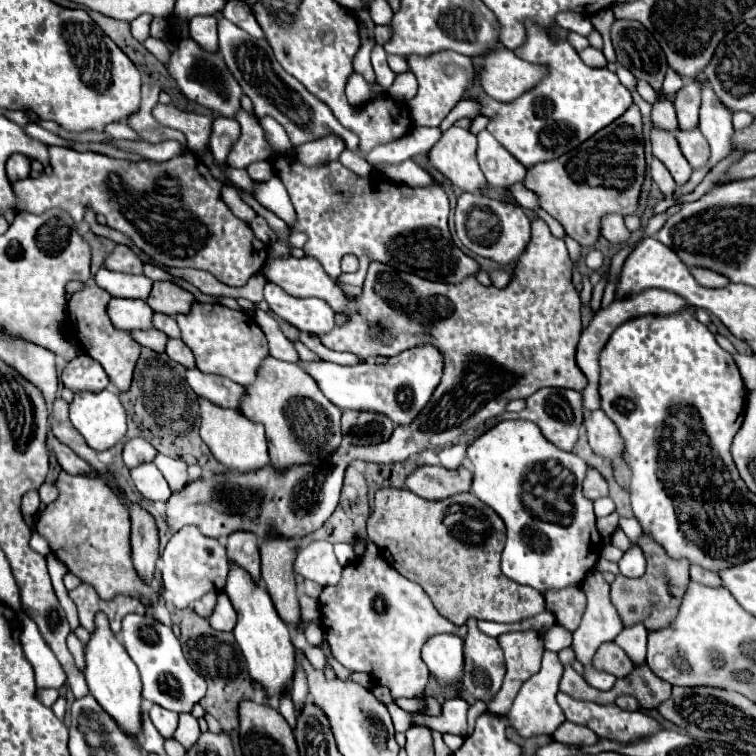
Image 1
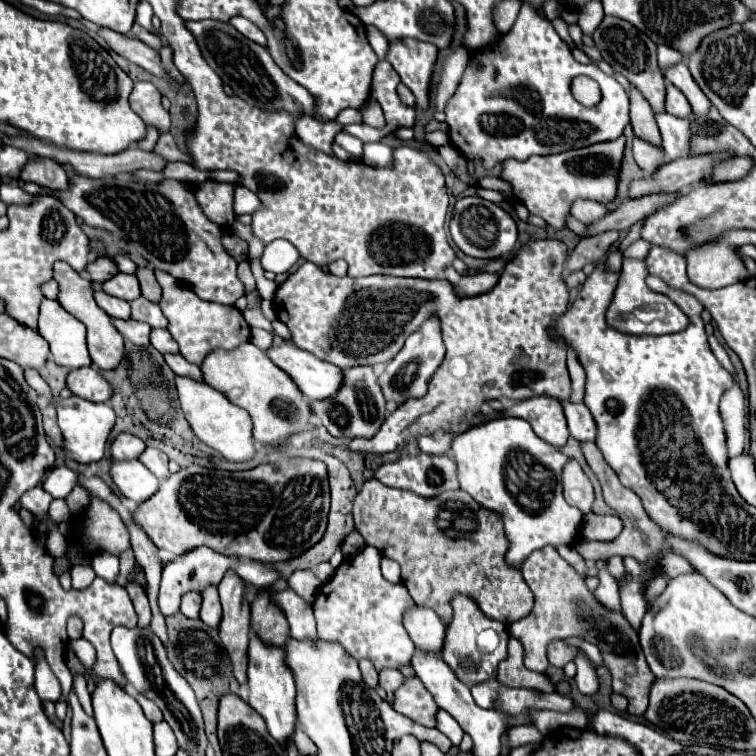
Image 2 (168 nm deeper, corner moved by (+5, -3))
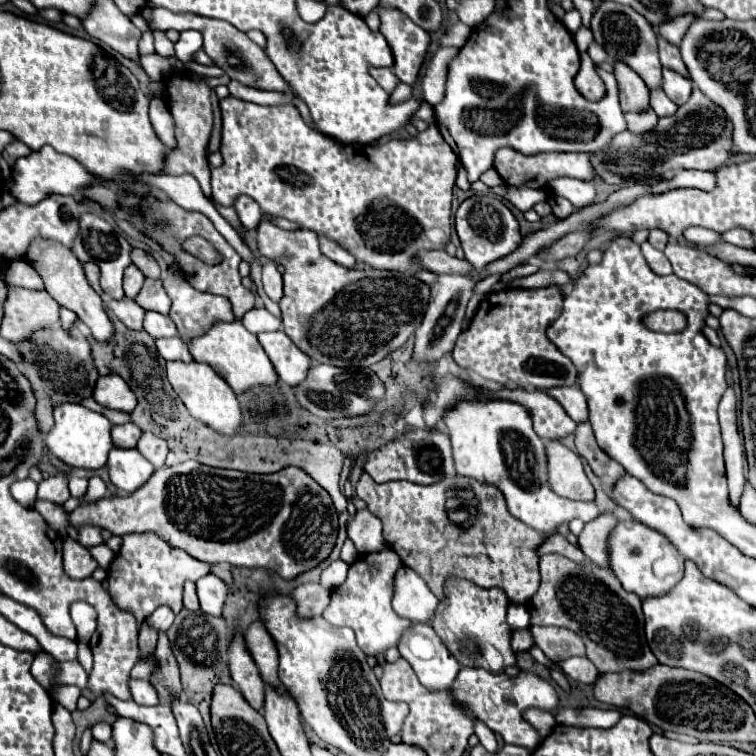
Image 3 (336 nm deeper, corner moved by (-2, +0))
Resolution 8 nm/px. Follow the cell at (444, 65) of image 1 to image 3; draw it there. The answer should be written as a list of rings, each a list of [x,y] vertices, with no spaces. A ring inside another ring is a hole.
[[[380,8],[380,22],[380,32],[394,54],[392,72],[396,72],[402,82],[414,84],[430,46],[430,34],[392,8]]]

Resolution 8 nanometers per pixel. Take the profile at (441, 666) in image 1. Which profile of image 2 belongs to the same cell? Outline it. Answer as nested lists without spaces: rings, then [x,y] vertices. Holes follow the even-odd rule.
[[[415,605],[403,615],[403,625],[419,651],[441,653],[445,625],[435,611],[431,611],[429,607]]]

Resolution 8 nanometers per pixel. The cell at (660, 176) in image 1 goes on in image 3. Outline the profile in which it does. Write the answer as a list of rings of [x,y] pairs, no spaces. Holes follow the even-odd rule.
[[[652,110],[642,112],[642,114],[626,114],[628,130],[636,132],[636,134],[644,134],[644,132],[650,132],[652,128],[656,128],[656,120],[658,120],[658,116]]]

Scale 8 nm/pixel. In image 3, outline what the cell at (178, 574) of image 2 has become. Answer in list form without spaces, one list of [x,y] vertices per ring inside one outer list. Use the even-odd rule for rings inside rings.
[[[160,606],[156,608],[156,612],[152,612],[152,616],[148,618],[148,624],[156,626],[158,630],[168,630],[174,622],[174,612],[168,606]]]

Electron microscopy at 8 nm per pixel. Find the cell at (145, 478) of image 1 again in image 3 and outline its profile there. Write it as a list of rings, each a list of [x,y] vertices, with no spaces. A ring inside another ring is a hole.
[[[112,448],[108,456],[110,480],[118,490],[136,492],[142,488],[156,468],[138,450]]]

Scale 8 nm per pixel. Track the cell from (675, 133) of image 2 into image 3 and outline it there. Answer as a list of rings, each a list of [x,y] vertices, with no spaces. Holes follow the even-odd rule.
[[[662,88],[650,92],[650,104],[652,104],[652,110],[658,114],[658,118],[662,118],[662,116],[672,116],[672,114],[676,112],[676,108],[678,108],[678,106],[664,94]]]

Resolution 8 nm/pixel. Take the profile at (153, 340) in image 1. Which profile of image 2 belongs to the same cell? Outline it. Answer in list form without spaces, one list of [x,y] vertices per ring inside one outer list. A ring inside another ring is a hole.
[[[113,319],[113,325],[123,335],[123,339],[129,339],[137,345],[149,345],[151,327],[147,323],[141,323],[135,319]]]

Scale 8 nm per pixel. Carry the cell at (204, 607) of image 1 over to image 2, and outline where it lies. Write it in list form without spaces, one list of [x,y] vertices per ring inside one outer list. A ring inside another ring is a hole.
[[[189,591],[181,597],[181,613],[189,619],[197,619],[201,609],[201,595],[197,591]]]

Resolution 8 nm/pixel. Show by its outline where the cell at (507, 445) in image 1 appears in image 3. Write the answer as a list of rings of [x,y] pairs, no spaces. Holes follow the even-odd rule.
[[[504,400],[458,402],[444,416],[444,422],[452,440],[456,472],[460,476],[474,478],[482,484],[492,484],[500,488],[510,514],[522,520],[526,526],[544,534],[546,540],[556,536],[562,524],[568,524],[578,516],[600,514],[596,504],[574,502],[552,492],[548,484],[546,444],[534,432],[530,414],[524,406]]]

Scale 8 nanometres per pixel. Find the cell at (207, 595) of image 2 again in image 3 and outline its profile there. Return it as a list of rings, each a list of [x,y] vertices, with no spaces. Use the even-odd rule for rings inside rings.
[[[208,574],[196,582],[200,608],[206,614],[222,616],[222,606],[228,598],[228,586],[214,574]]]

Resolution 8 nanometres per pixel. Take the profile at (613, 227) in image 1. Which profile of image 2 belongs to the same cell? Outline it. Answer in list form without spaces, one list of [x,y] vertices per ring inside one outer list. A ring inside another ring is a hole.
[[[575,199],[571,203],[571,215],[585,225],[601,219],[605,213],[607,213],[607,207],[597,201],[591,201],[591,199]]]

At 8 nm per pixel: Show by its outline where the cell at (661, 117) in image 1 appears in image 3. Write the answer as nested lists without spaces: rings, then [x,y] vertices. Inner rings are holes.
[[[602,2],[592,16],[590,28],[594,32],[594,40],[600,46],[604,46],[604,50],[608,52],[608,56],[612,60],[620,60],[620,62],[628,64],[634,72],[638,72],[642,76],[642,80],[646,82],[646,86],[650,90],[660,88],[662,64],[660,64],[660,58],[658,58],[658,36],[644,16],[640,16],[630,6],[622,6],[622,4],[616,4],[616,2]]]

